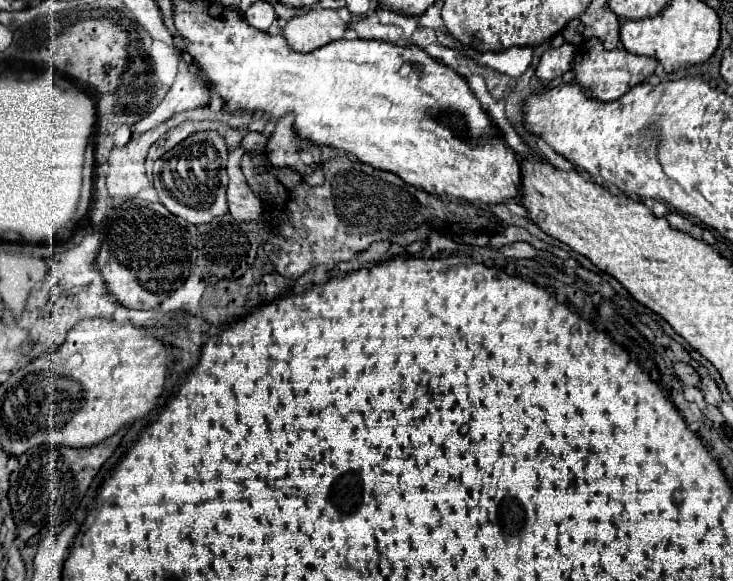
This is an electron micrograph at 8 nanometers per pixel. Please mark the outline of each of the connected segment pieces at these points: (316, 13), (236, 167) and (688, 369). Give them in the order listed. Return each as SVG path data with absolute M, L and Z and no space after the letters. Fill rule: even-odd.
M312 8L308 14L300 14L288 20L282 30L290 50L306 54L328 42L344 38L346 20L338 10Z
M236 148L228 158L228 214L236 222L252 222L258 220L260 200L248 192L248 184L244 184L244 176L240 172L240 156L244 152Z
M674 364L674 370L676 370L676 374L678 374L678 378L686 384L686 386L694 386L694 388L700 388L700 382L702 382L702 378L700 378L700 374L690 366L690 364Z

